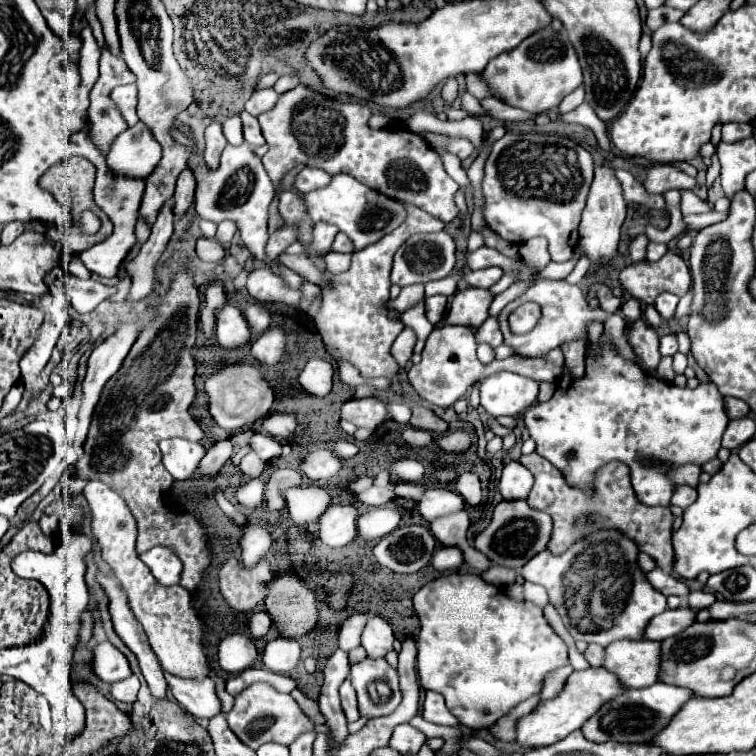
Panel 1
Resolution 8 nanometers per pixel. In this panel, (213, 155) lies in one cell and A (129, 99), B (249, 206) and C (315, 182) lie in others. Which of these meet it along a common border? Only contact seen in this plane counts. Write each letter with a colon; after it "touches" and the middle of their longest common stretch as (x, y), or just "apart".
A: apart
B: touches (219, 161)
C: apart

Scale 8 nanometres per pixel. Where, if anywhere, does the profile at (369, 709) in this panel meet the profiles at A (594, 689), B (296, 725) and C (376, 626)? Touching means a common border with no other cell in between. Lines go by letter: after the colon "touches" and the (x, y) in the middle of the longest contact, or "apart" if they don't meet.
A: apart
B: apart
C: touches (375, 657)

